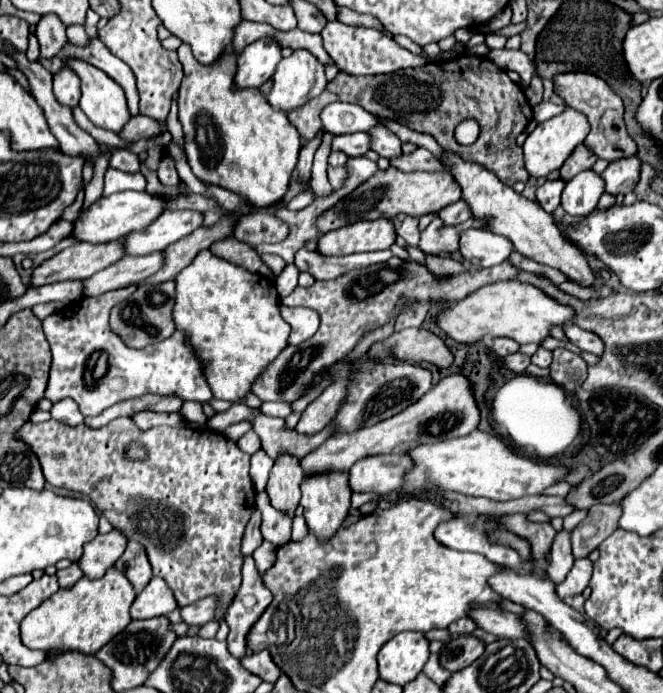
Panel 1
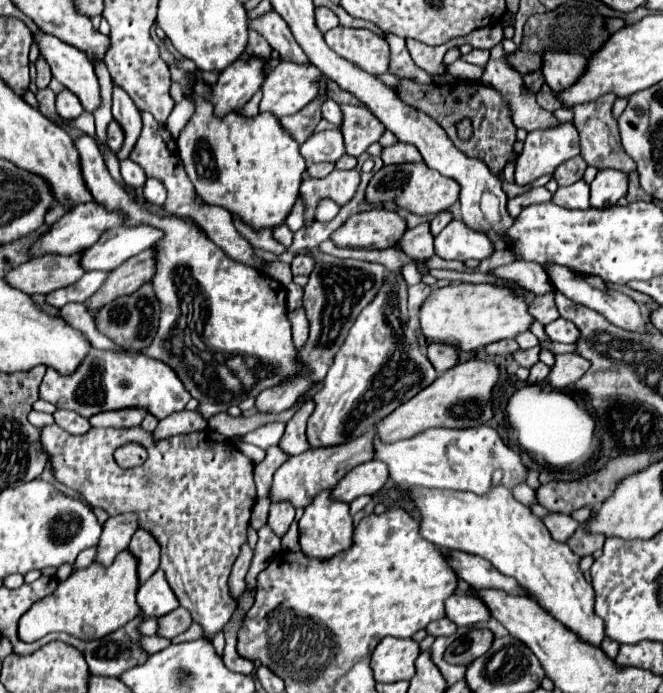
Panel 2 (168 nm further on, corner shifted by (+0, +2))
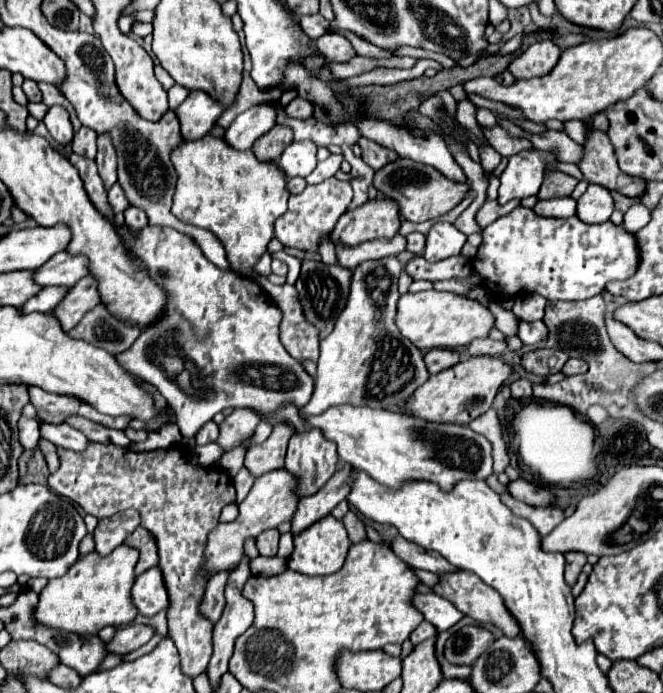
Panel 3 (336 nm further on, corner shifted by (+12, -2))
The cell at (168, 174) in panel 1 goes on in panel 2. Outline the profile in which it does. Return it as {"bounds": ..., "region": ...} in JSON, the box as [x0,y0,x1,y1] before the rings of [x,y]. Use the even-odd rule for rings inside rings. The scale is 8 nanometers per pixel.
{"bounds":[144,178,166,204],"region":[[[148,178],[144,184],[144,200],[152,202],[152,204],[164,204],[166,200],[166,188],[162,182],[158,182],[156,178]]]}

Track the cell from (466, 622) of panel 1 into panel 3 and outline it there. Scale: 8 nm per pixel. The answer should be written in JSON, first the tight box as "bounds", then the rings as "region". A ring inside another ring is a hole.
{"bounds":[410,622,436,646],"region":[[[422,622],[422,624],[410,634],[410,642],[416,646],[416,644],[428,640],[428,638],[434,638],[434,636],[436,636],[436,628],[434,628],[432,624],[428,624],[428,622]]]}

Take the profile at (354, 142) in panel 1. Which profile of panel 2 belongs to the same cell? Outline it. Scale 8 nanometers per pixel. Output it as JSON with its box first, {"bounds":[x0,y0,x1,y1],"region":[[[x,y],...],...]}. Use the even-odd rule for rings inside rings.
{"bounds":[300,128,346,162],"region":[[[338,128],[314,132],[302,146],[300,154],[306,162],[336,162],[340,156],[346,154],[344,150],[344,136]]]}

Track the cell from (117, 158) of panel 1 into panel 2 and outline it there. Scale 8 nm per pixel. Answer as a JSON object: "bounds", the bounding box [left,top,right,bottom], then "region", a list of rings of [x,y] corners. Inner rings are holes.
{"bounds":[120,158,146,188],"region":[[[130,158],[120,160],[120,172],[122,172],[124,182],[126,182],[128,186],[132,186],[132,188],[140,188],[140,186],[144,186],[144,182],[146,182],[144,170],[142,170],[140,166],[136,166],[136,162],[132,162]]]}

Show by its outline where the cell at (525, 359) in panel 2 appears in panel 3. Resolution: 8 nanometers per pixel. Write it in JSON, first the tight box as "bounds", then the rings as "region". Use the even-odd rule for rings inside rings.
{"bounds":[522,350,570,376],"region":[[[534,350],[532,354],[526,354],[522,358],[522,366],[526,372],[536,376],[550,376],[562,370],[570,356],[560,350]]]}

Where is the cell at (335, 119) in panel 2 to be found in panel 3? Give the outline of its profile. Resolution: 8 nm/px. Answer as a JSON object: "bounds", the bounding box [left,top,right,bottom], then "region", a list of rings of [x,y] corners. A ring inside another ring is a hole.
{"bounds":[284,96,312,118],"region":[[[296,96],[292,102],[288,102],[284,106],[284,112],[286,112],[286,116],[292,116],[292,118],[310,118],[312,116],[312,104],[306,98]]]}

